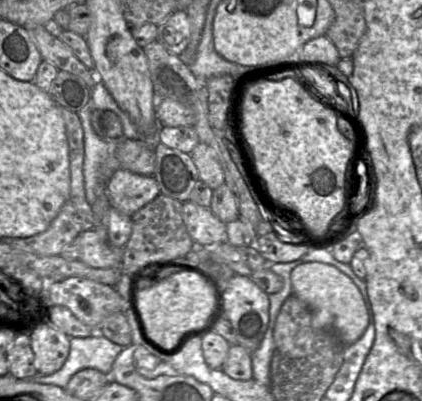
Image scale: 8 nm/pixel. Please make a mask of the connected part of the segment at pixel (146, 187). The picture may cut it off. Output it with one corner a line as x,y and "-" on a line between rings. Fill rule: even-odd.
119,167
107,182
107,193
112,207
132,216
161,191
153,175
141,175

